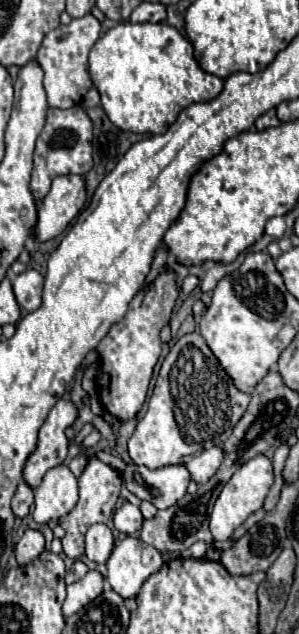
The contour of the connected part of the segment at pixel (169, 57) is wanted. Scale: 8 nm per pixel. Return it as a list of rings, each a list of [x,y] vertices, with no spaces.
[[[121,22],[97,40],[89,54],[89,74],[101,94],[101,106],[121,130],[161,134],[193,102],[209,102],[223,90],[223,78],[199,68],[191,42],[167,22]]]

